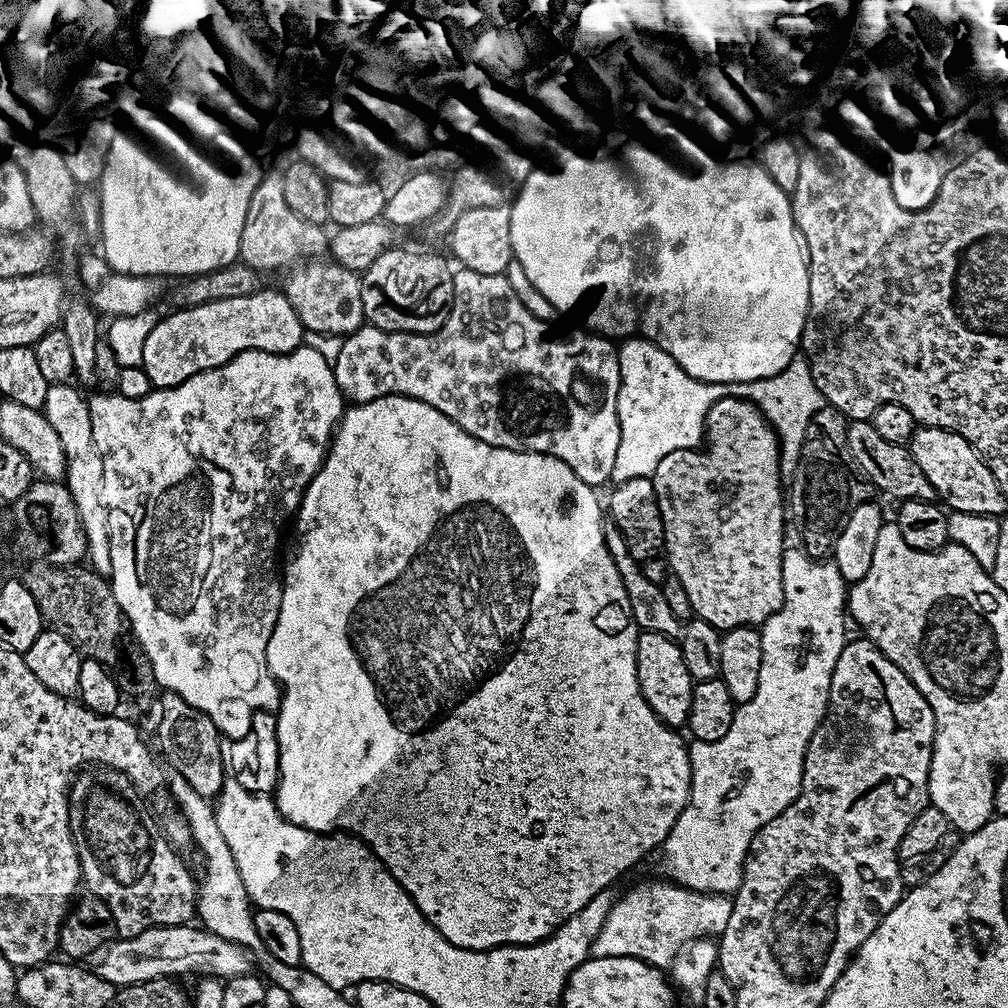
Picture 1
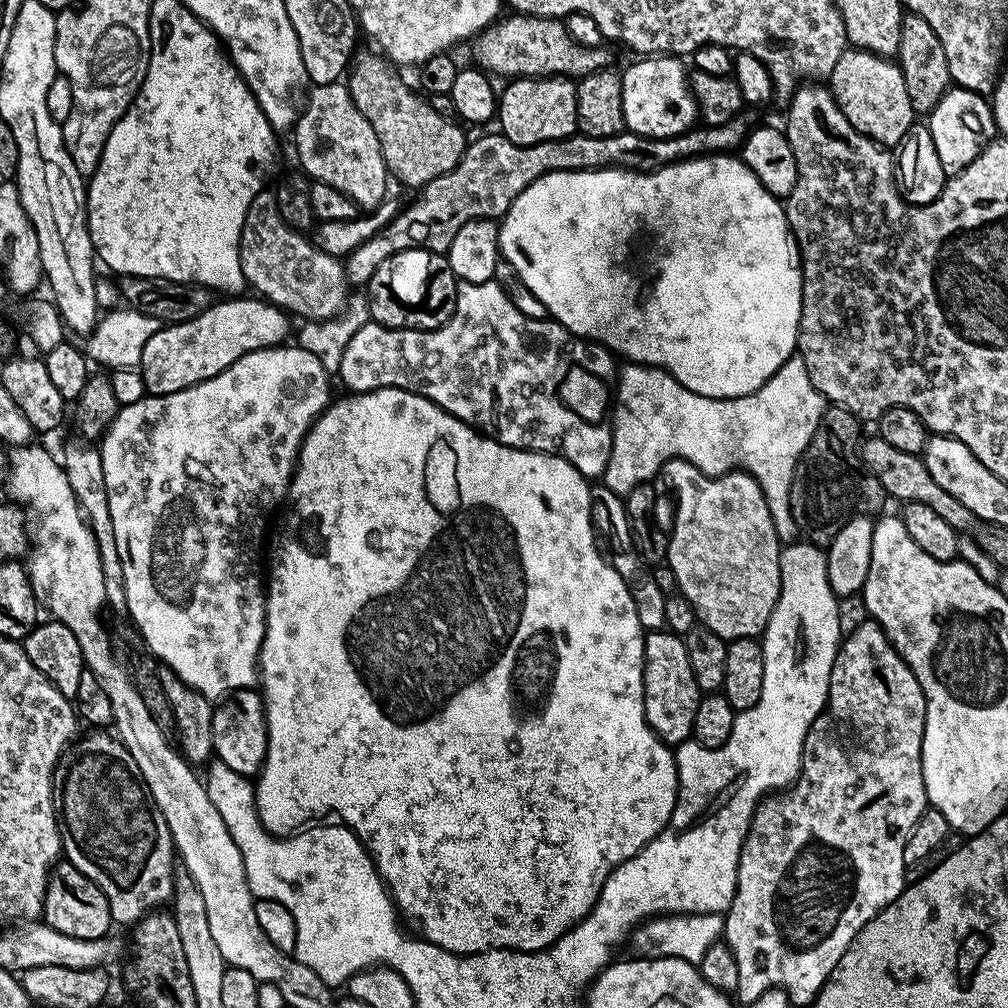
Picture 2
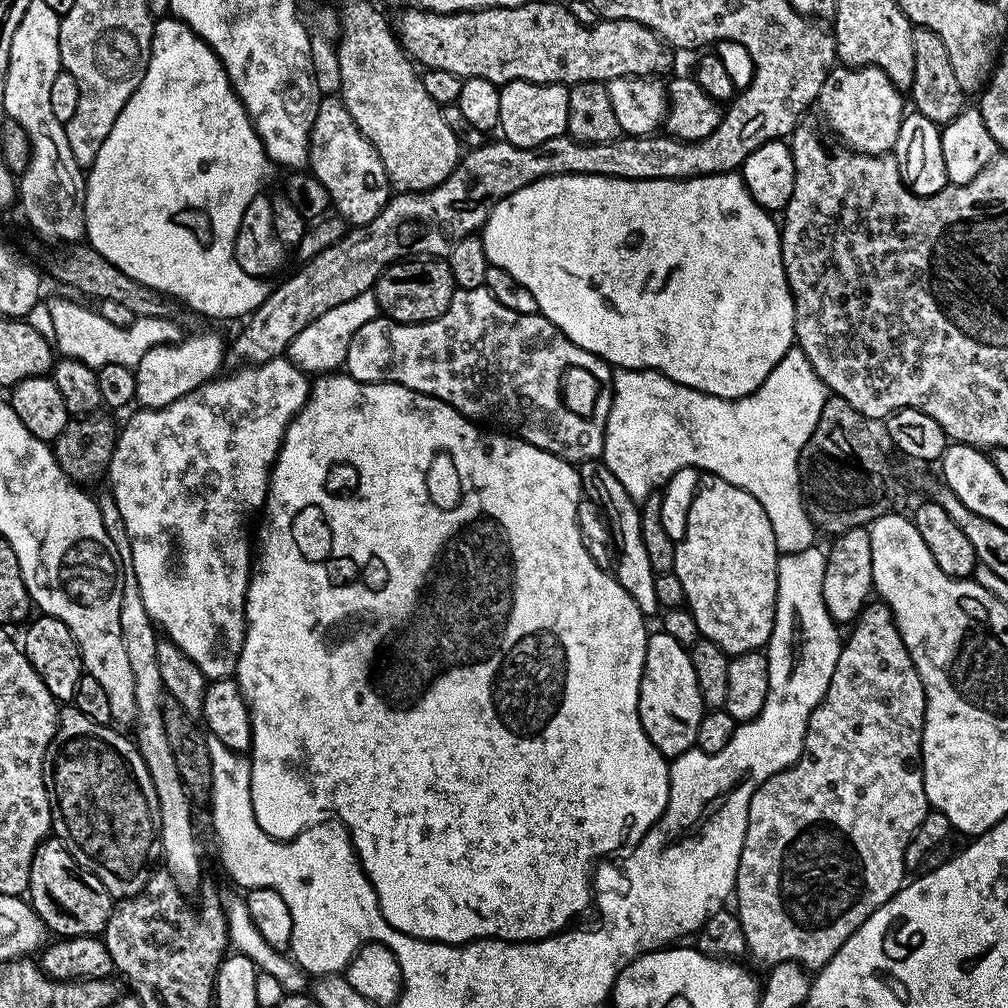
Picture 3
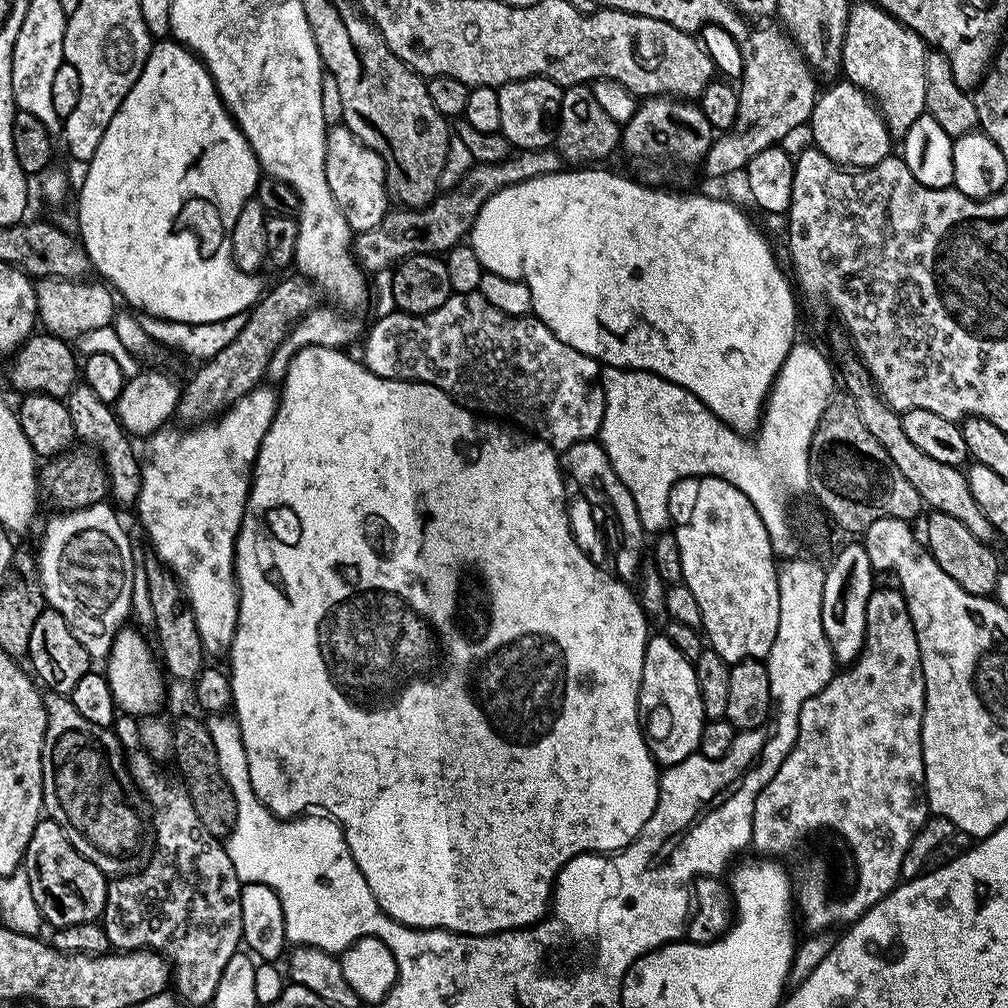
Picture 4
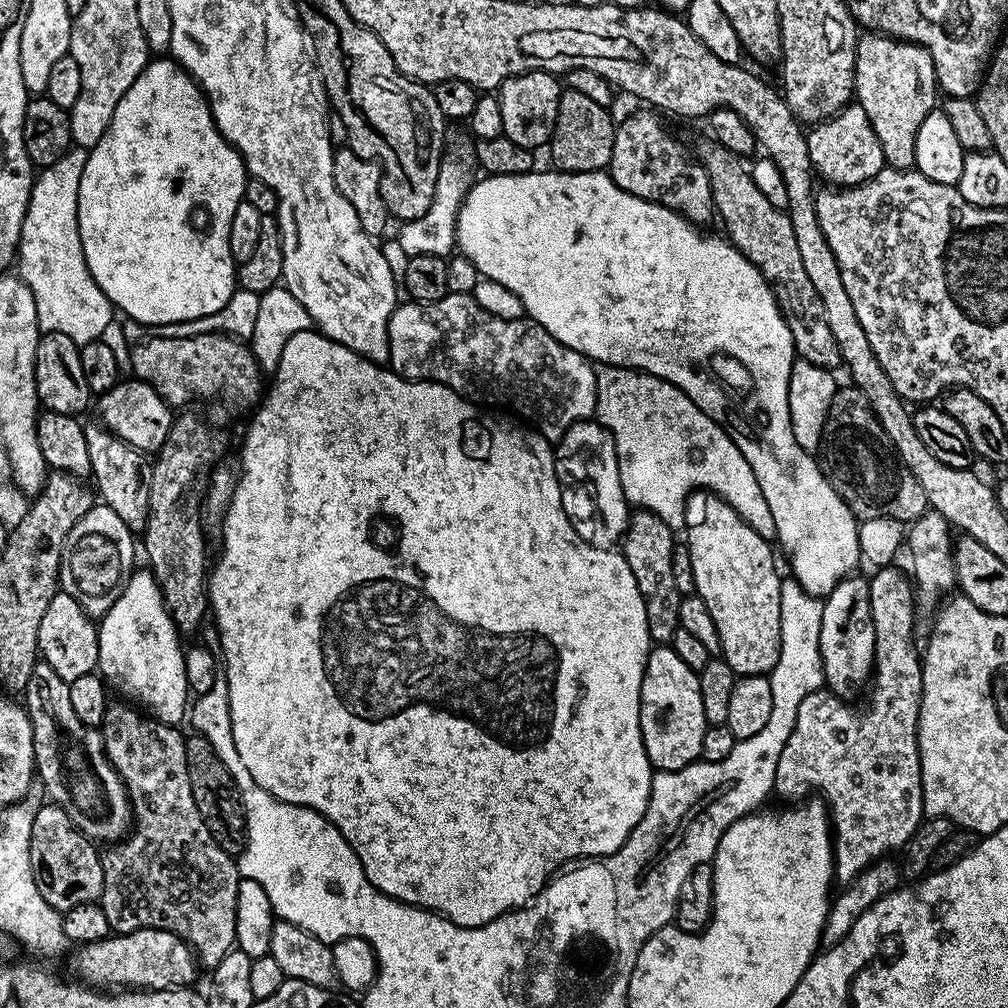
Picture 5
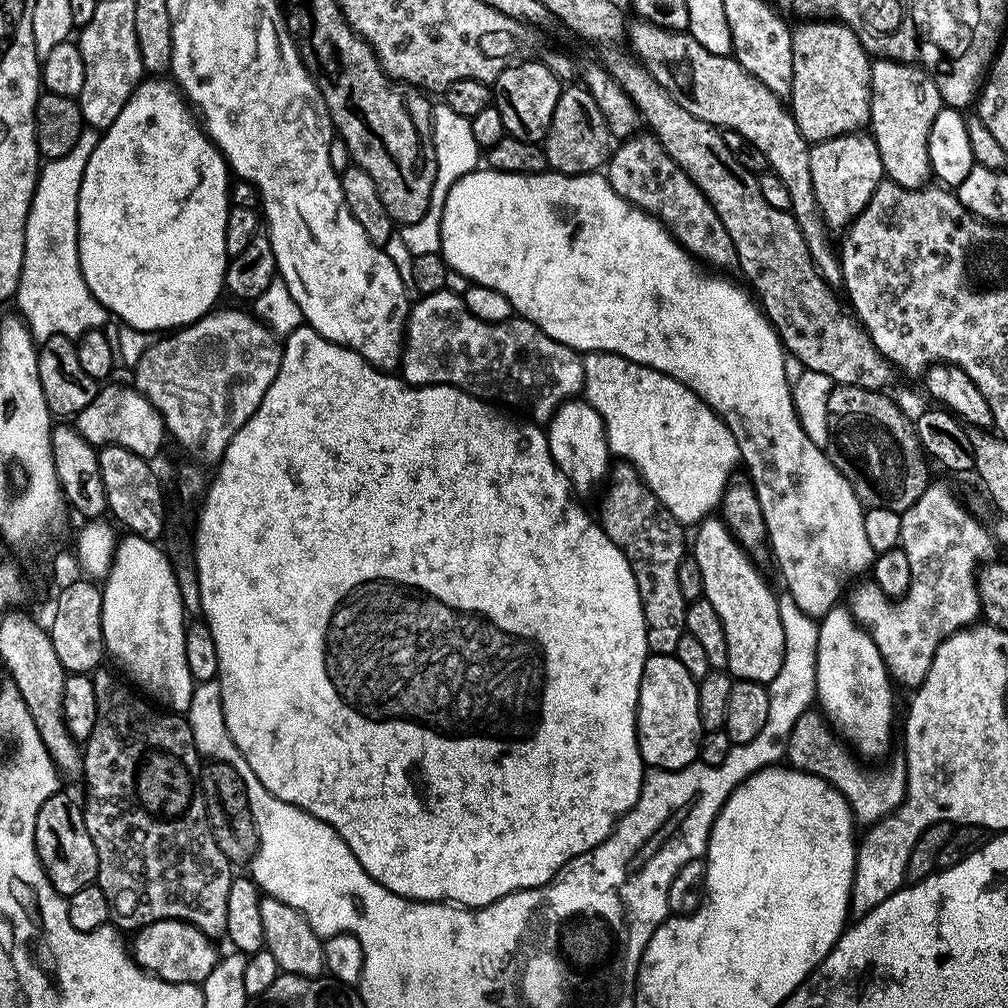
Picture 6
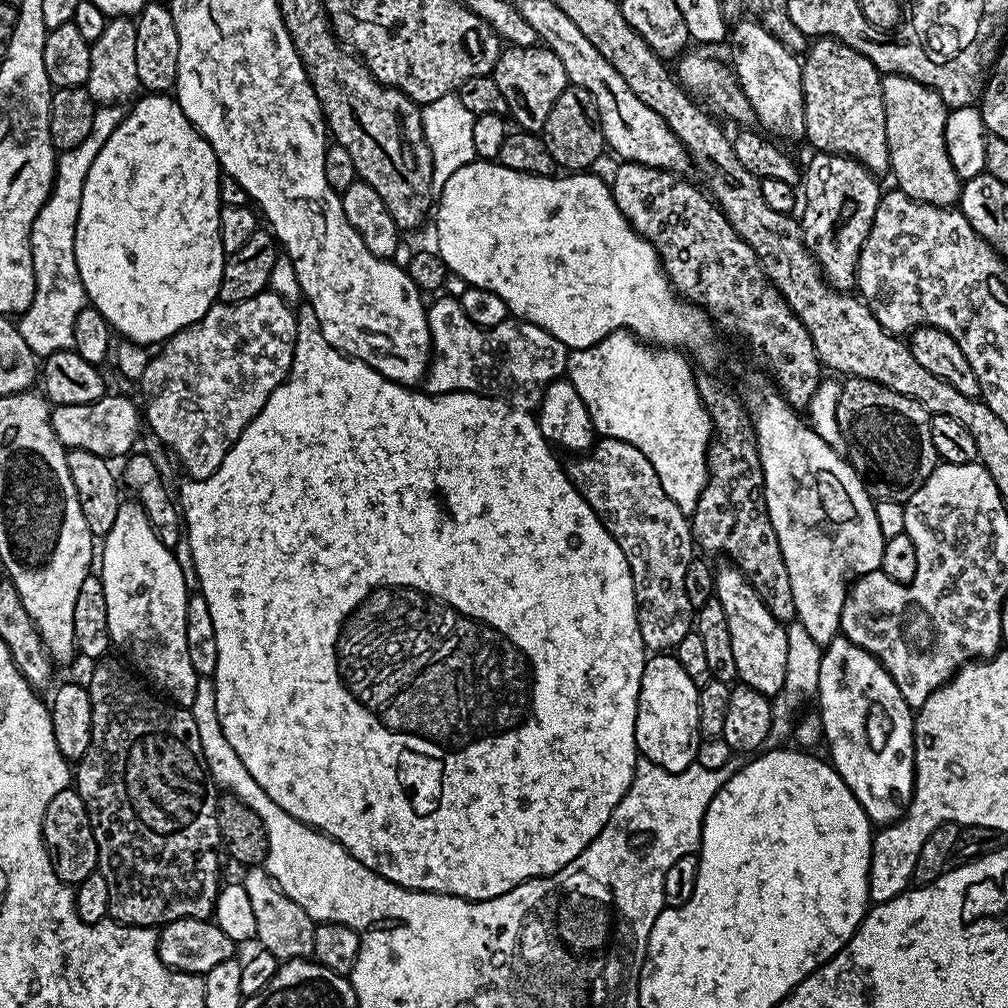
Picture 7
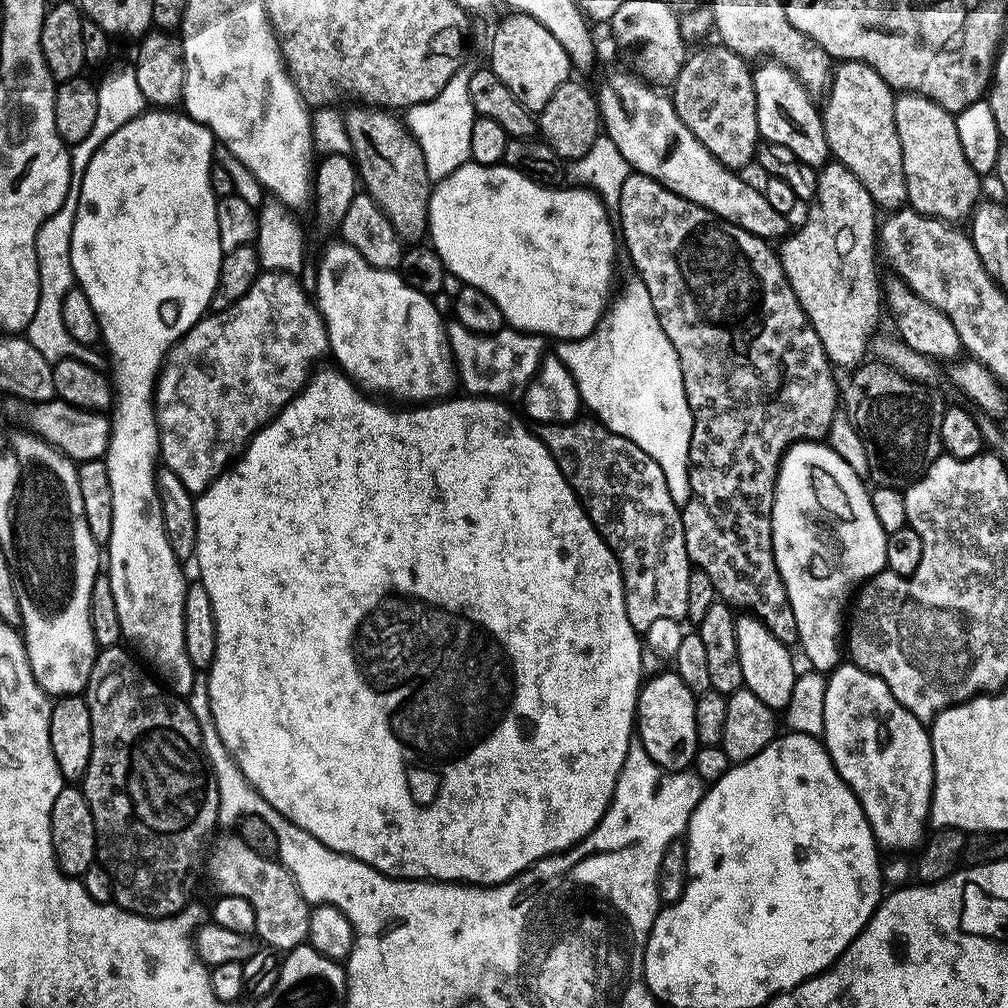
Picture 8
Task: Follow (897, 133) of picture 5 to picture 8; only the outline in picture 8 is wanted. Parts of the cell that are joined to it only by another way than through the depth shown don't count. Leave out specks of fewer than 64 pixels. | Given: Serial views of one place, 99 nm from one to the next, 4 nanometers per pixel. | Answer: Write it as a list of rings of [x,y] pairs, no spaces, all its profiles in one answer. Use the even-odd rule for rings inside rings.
[[[901,92],[894,102],[894,126],[898,126],[898,142],[902,142],[908,204],[934,220],[967,221],[981,203],[982,177],[966,162],[966,154],[962,154],[955,115],[917,92]]]

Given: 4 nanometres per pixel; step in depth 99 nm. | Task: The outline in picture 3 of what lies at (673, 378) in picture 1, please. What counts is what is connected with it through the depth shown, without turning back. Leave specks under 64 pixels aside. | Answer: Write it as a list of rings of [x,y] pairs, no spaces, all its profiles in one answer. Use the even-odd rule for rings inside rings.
[[[793,346],[770,370],[770,374],[749,396],[743,396],[737,400],[723,400],[717,396],[711,396],[705,392],[694,390],[690,386],[682,386],[670,378],[666,378],[661,372],[655,372],[649,368],[616,368],[612,373],[612,401],[610,402],[610,414],[606,418],[606,434],[604,435],[604,455],[602,457],[604,465],[622,482],[626,489],[626,494],[637,502],[642,502],[646,497],[653,495],[660,487],[671,478],[675,472],[680,472],[683,468],[701,468],[699,471],[704,474],[711,474],[746,490],[746,494],[754,494],[758,502],[762,502],[762,510],[766,510],[766,518],[770,518],[770,526],[776,535],[776,551],[780,554],[798,554],[798,550],[810,550],[817,543],[818,529],[808,516],[808,511],[804,508],[804,501],[800,491],[800,471],[796,468],[796,463],[800,460],[802,450],[806,446],[808,439],[814,434],[814,426],[818,426],[818,418],[822,414],[822,406],[826,406],[830,393],[828,387],[814,374],[814,366],[810,366],[810,358],[799,346]]]

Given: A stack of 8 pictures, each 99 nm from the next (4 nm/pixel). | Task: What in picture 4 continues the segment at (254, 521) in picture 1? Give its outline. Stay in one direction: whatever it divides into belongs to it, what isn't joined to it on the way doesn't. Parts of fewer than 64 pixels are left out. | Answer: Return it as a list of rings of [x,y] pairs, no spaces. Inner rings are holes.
[[[264,387],[250,390],[219,416],[185,427],[185,432],[165,426],[143,441],[140,493],[134,511],[140,515],[140,524],[153,550],[161,556],[157,557],[171,569],[184,589],[184,599],[192,607],[196,629],[209,657],[231,653],[234,642],[240,601],[240,593],[236,590],[236,539],[252,489],[252,468],[256,464],[262,438],[266,438],[266,430],[270,430],[270,422],[274,422],[278,403],[277,389]]]

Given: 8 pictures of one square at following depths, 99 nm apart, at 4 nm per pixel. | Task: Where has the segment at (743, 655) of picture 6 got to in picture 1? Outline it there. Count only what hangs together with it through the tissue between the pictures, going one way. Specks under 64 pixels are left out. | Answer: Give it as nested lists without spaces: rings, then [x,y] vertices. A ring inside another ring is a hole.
[[[723,396],[718,402],[714,402],[714,406],[710,410],[710,414],[704,419],[704,440],[706,443],[701,448],[683,448],[682,450],[674,450],[674,454],[666,454],[666,458],[662,458],[662,462],[658,462],[656,471],[652,473],[652,485],[654,490],[658,494],[658,506],[662,510],[662,522],[664,523],[664,552],[666,553],[666,559],[671,575],[678,578],[678,582],[682,582],[682,586],[686,590],[686,594],[690,597],[690,606],[693,613],[699,619],[710,622],[710,626],[721,630],[727,630],[729,628],[750,628],[753,626],[762,626],[768,619],[780,609],[782,602],[784,601],[784,583],[782,582],[782,562],[784,561],[784,549],[786,547],[786,541],[784,541],[784,524],[786,528],[786,492],[782,487],[780,489],[780,479],[782,479],[782,473],[780,470],[780,441],[776,438],[776,432],[768,425],[768,419],[761,414],[758,409],[751,404],[748,400],[742,400],[739,396]]]

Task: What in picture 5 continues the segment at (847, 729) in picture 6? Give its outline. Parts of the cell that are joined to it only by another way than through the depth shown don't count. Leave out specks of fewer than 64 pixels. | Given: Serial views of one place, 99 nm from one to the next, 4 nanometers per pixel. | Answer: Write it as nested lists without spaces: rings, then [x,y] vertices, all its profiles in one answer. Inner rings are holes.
[[[853,574],[844,577],[838,586],[823,597],[822,630],[820,631],[820,657],[824,667],[827,691],[841,698],[847,697],[852,684],[860,688],[869,683],[874,662],[874,622],[870,614],[868,580]]]

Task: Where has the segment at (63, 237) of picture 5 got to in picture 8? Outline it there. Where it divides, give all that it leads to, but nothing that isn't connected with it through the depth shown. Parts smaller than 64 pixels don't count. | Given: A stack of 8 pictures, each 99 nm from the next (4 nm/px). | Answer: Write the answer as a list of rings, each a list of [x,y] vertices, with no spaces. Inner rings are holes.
[[[135,67],[120,68],[112,72],[104,81],[96,84],[98,94],[98,118],[90,130],[87,138],[82,142],[71,145],[72,177],[66,198],[59,210],[42,226],[36,235],[36,261],[38,262],[38,282],[40,293],[38,294],[38,310],[34,310],[34,318],[30,318],[30,326],[26,330],[26,337],[42,356],[51,362],[58,360],[77,360],[85,366],[94,366],[103,369],[106,364],[105,357],[96,353],[95,347],[74,342],[70,333],[66,331],[66,322],[62,322],[62,298],[74,287],[72,275],[72,263],[70,262],[70,234],[74,234],[74,214],[78,210],[78,198],[80,197],[80,183],[86,174],[86,166],[90,166],[90,158],[94,158],[94,150],[114,134],[114,130],[122,130],[126,122],[146,111],[146,101],[142,98],[142,90],[138,87]]]

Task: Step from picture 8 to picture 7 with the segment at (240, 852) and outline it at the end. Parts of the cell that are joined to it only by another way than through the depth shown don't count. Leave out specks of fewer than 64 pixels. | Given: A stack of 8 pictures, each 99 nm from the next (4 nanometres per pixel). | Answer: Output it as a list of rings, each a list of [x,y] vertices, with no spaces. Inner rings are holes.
[[[252,866],[242,877],[245,890],[250,894],[254,906],[254,918],[258,918],[258,944],[263,951],[274,954],[277,961],[302,960],[312,956],[314,950],[314,930],[316,924],[308,914],[308,909],[298,906],[283,892],[260,866]]]

